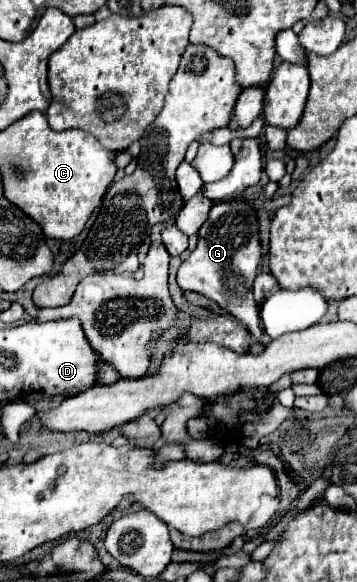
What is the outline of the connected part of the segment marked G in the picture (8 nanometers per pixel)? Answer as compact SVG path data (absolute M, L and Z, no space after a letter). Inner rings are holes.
M223 202L215 204L209 218L199 228L197 248L179 266L177 282L181 290L193 290L215 300L223 310L241 320L257 342L263 342L263 332L259 326L259 310L251 292L253 278L261 260L261 246L257 236L257 214L245 202Z

